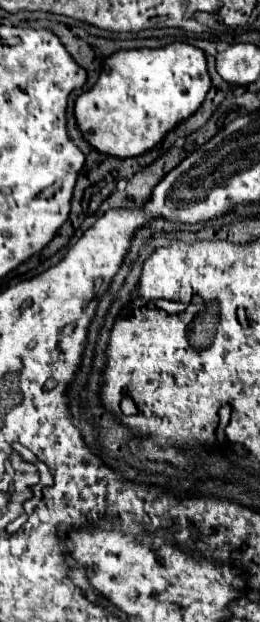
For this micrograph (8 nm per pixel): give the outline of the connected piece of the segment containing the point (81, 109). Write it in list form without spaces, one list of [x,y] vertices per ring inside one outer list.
[[[185,42],[161,48],[119,50],[105,58],[97,84],[75,102],[75,118],[85,140],[103,154],[131,158],[151,150],[179,122],[187,120],[211,88],[205,52]]]

